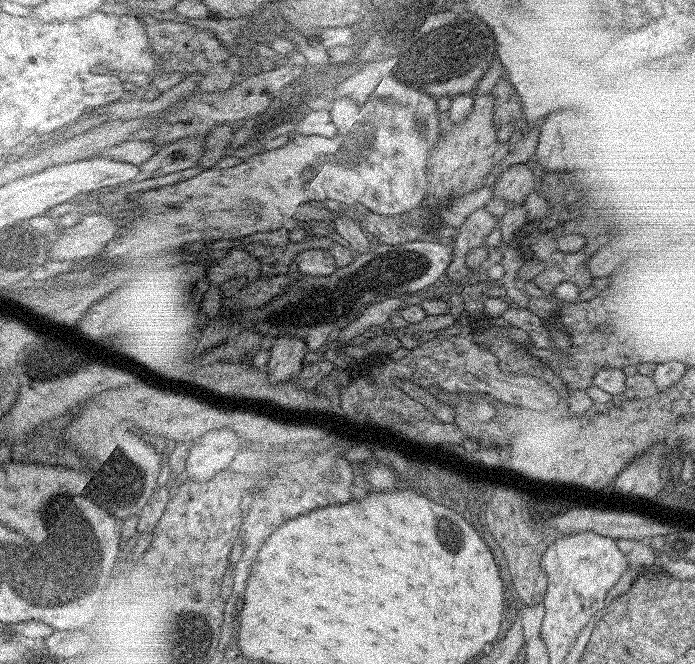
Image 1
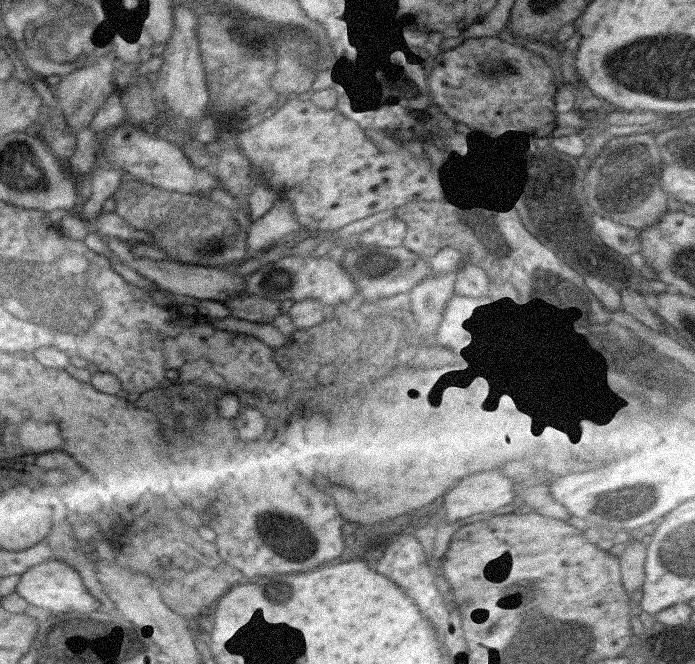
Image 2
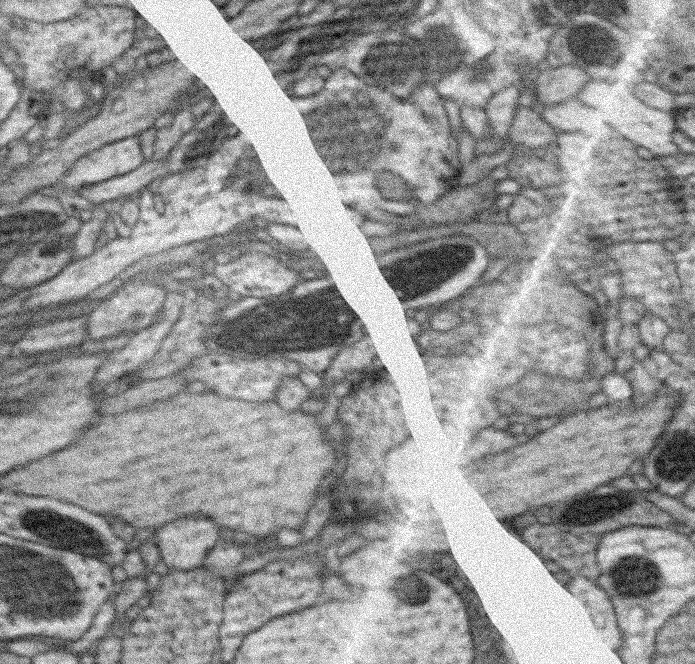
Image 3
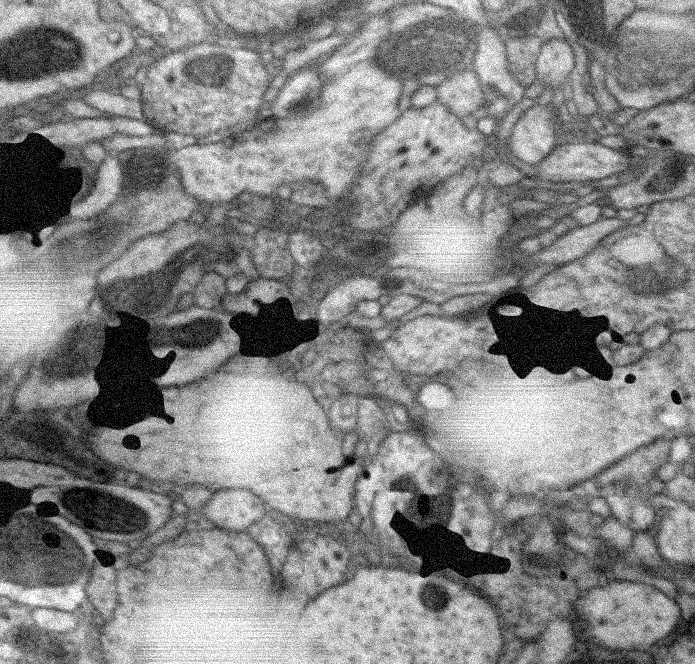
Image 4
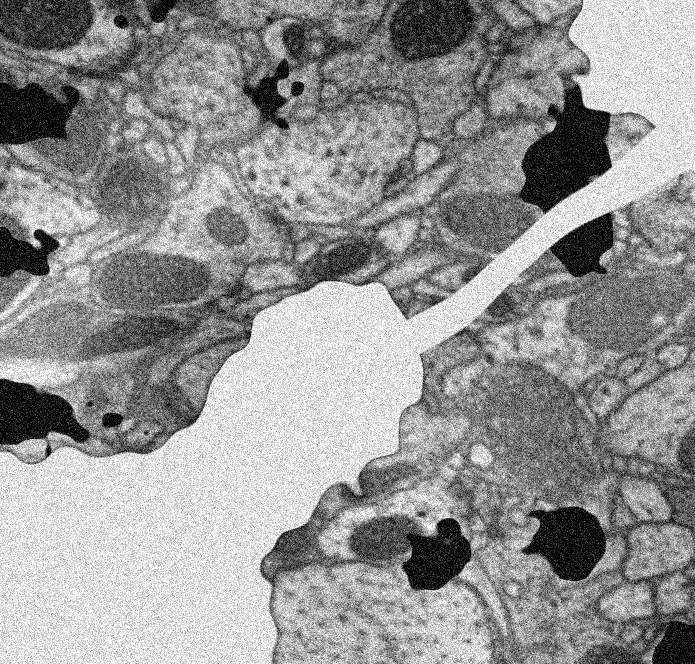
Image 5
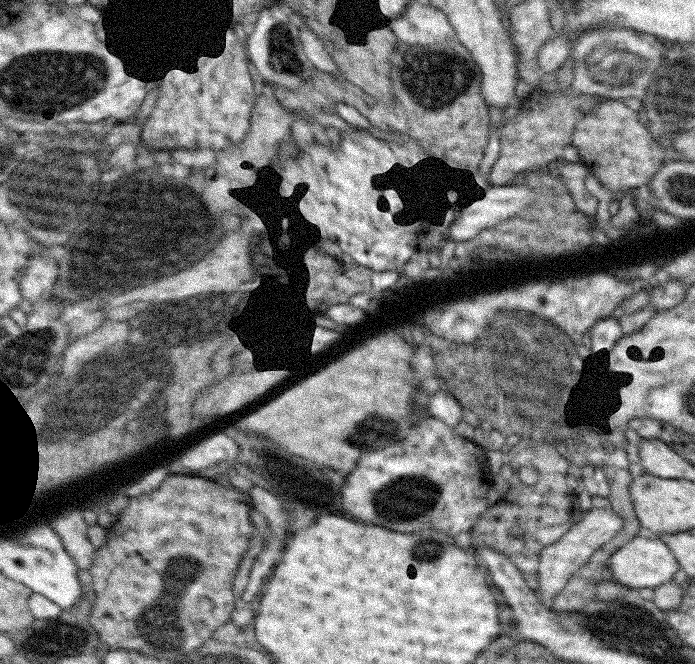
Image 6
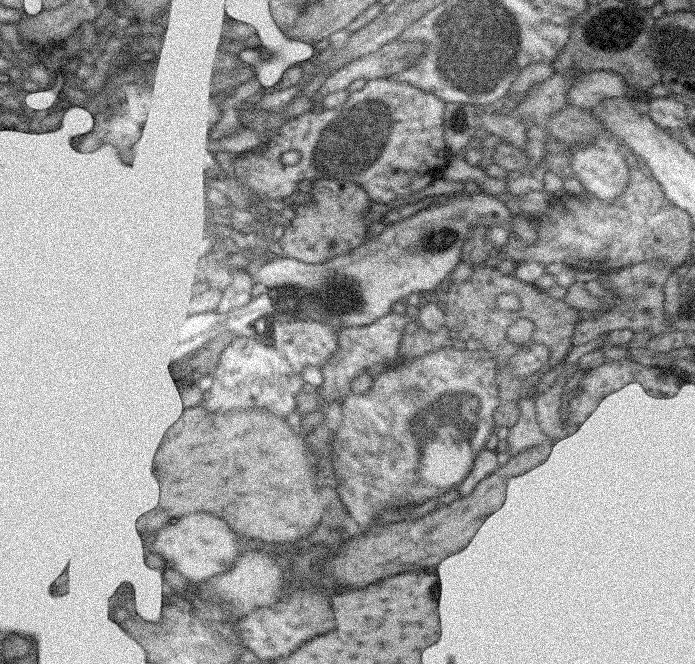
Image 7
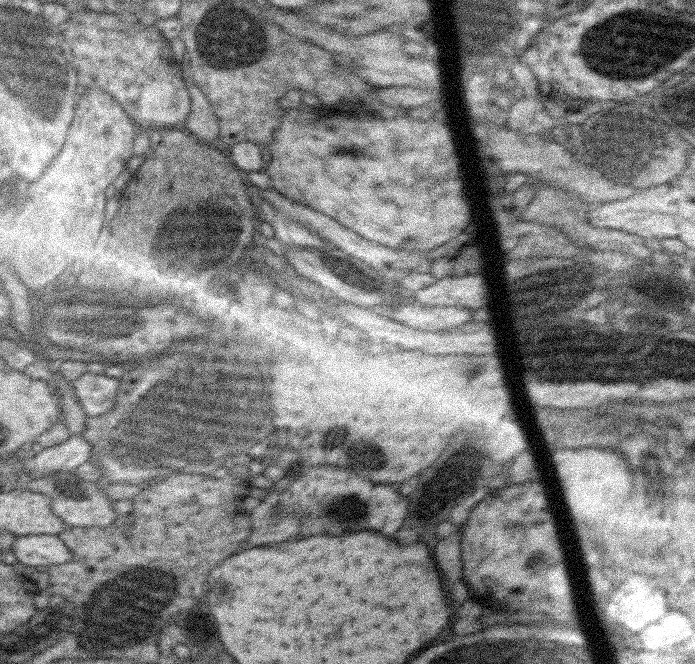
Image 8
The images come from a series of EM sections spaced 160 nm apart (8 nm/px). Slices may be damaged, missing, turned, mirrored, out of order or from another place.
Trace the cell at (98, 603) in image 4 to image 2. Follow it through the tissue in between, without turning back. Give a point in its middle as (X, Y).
(630, 562)

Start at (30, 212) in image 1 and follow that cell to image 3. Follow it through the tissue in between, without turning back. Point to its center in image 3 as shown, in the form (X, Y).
(113, 161)

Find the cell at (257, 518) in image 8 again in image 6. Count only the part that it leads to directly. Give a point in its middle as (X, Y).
(628, 636)

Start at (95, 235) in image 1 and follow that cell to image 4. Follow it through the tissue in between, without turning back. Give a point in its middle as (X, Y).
(111, 177)

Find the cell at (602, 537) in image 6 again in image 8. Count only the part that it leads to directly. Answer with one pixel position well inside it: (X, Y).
(79, 503)

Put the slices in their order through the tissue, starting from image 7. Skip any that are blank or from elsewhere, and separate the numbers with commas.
7, 3, 1, 4, 2, 6, 5, 8

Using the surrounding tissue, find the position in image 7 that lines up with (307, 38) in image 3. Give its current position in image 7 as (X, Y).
(331, 53)

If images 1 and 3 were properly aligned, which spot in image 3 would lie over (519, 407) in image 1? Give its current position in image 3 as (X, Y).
(562, 380)

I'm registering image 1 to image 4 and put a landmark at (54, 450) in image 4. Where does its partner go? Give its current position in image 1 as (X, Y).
(74, 443)

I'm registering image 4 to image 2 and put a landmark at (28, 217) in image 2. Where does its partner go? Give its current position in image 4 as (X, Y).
(663, 209)

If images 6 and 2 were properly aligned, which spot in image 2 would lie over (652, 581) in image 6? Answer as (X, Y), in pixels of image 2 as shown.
(41, 594)

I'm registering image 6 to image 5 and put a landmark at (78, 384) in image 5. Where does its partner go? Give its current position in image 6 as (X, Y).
(141, 441)

